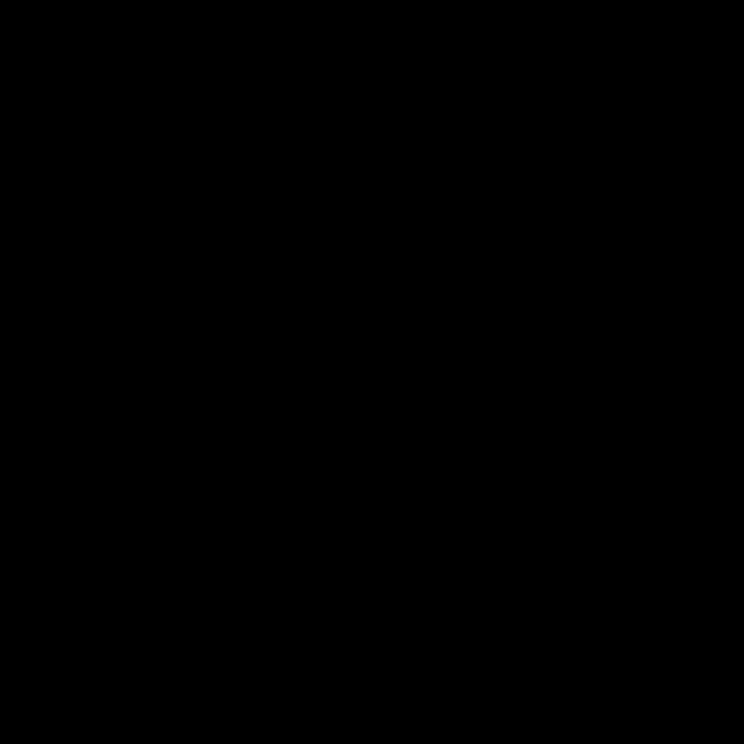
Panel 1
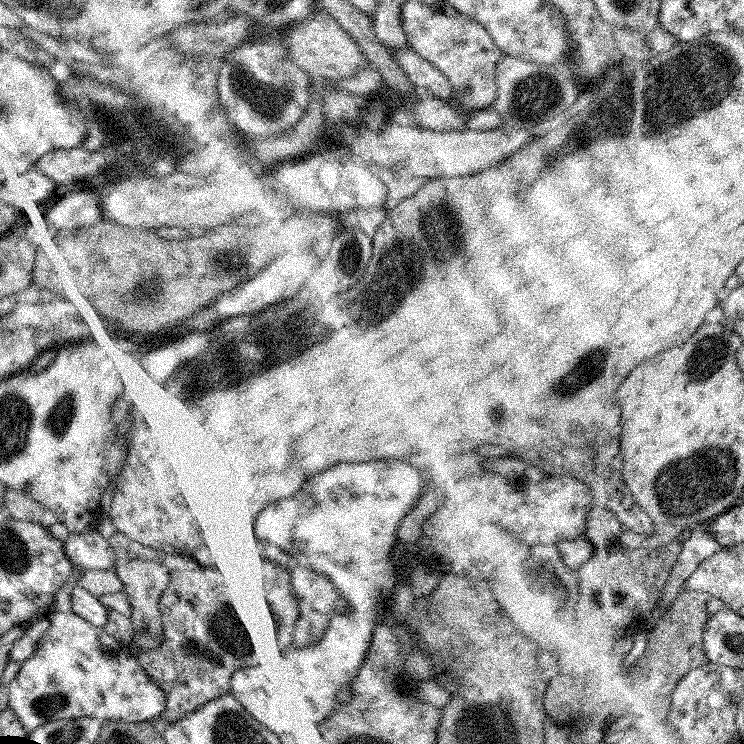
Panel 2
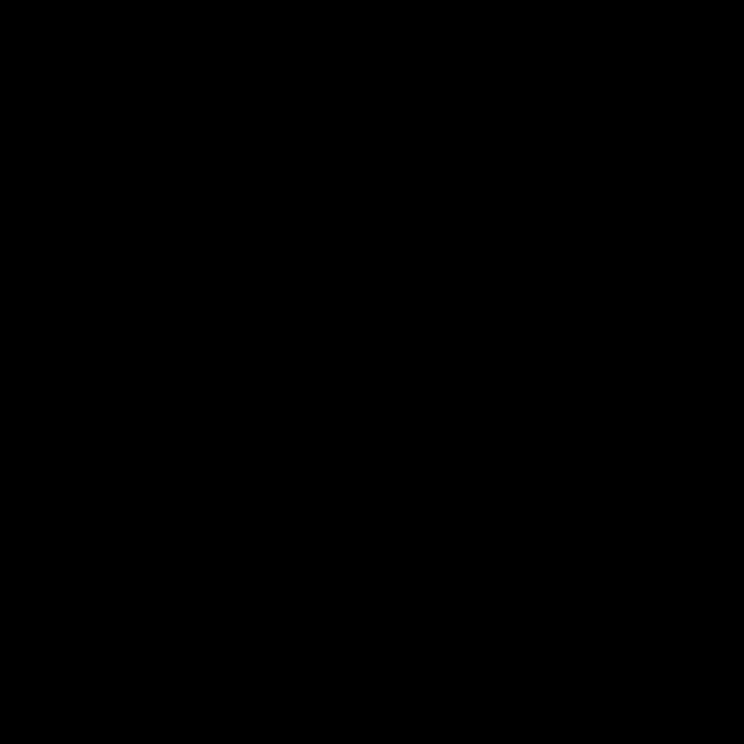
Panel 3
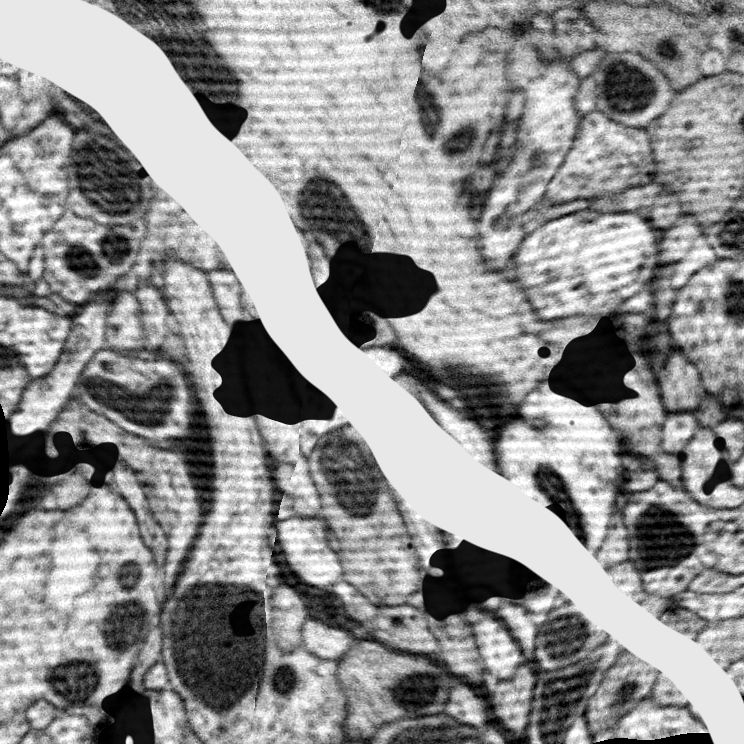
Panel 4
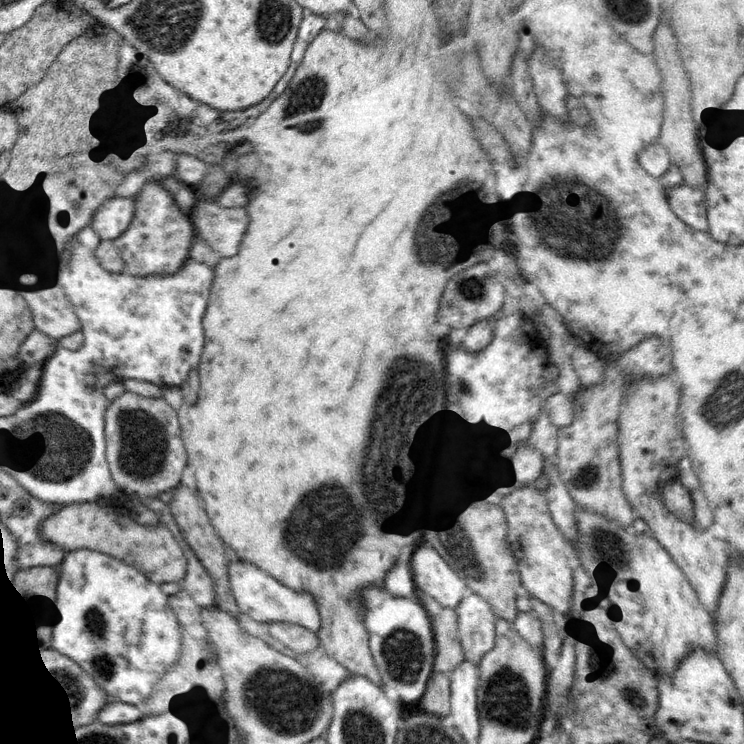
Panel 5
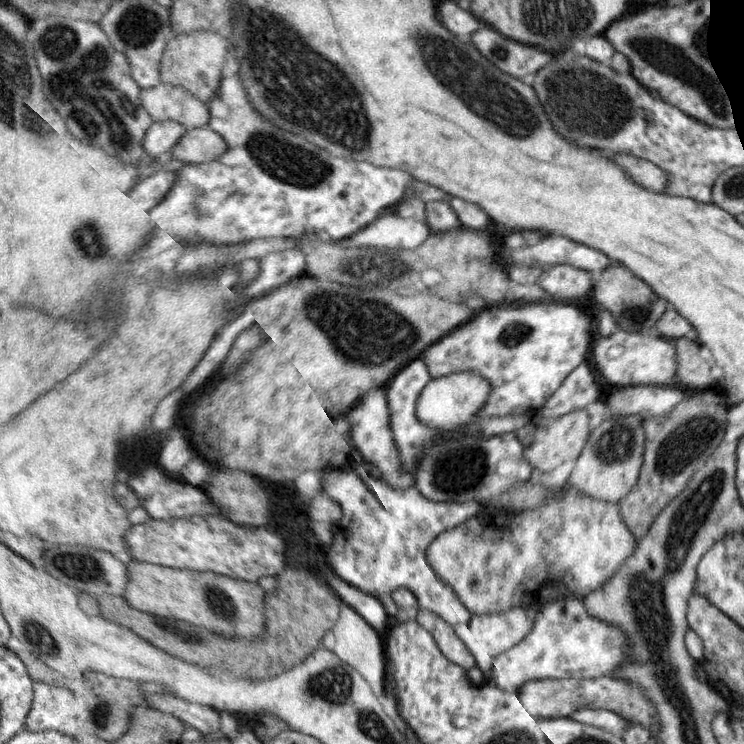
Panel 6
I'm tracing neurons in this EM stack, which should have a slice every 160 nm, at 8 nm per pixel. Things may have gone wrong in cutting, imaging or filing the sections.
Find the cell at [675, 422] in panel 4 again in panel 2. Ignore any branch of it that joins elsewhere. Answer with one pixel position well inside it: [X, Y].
[89, 551]

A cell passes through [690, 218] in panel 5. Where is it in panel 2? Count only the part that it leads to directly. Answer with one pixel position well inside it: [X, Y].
[451, 42]

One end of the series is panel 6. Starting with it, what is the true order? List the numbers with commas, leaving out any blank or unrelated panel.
6, 4, 2, 5

